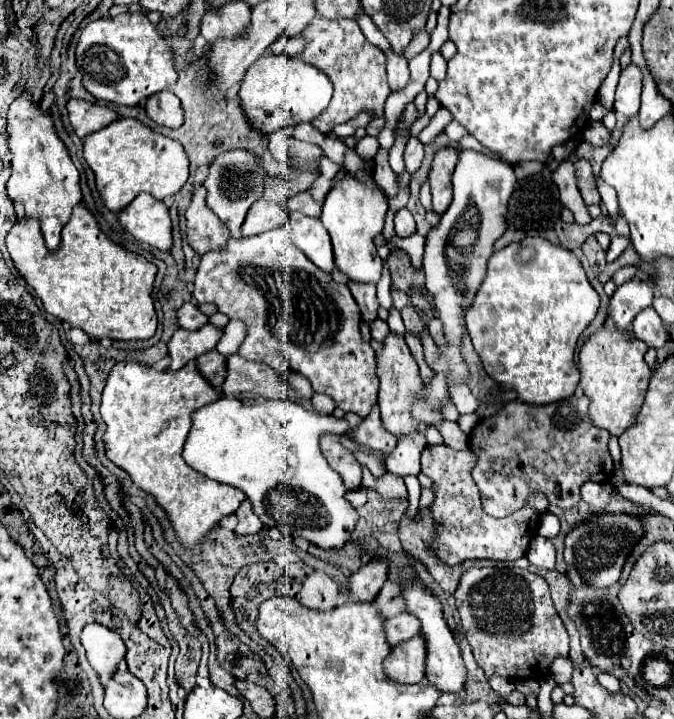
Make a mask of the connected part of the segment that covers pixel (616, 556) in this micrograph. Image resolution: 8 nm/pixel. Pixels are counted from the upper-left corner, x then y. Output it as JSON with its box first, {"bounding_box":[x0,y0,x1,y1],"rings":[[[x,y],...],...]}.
{"bounding_box":[564,513,646,589],"rings":[[[600,513],[588,521],[578,521],[570,525],[564,539],[564,561],[566,565],[574,565],[586,585],[596,589],[606,589],[618,583],[622,575],[622,567],[632,553],[636,541],[640,541],[646,533],[646,527],[638,515],[632,513]]]}

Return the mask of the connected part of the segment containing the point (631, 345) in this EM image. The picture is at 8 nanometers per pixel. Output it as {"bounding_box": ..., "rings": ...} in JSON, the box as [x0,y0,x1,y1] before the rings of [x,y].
{"bounding_box":[578,323,652,437],"rings":[[[606,323],[584,343],[578,355],[580,387],[590,399],[590,421],[598,429],[606,429],[612,437],[620,437],[636,423],[636,415],[640,413],[640,407],[644,403],[648,381],[652,377],[652,371],[644,361],[646,349],[648,347],[644,341],[630,341],[630,331],[618,333],[614,325]]]}

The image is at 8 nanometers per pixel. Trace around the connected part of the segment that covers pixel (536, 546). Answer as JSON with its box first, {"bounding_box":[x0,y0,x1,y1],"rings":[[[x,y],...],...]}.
{"bounding_box":[526,535,556,570],"rings":[[[536,535],[534,539],[530,542],[530,547],[526,553],[526,557],[531,564],[535,565],[535,562],[540,562],[539,566],[541,568],[546,568],[549,570],[554,569],[556,562],[556,550],[552,541],[549,539],[544,539],[540,535]]]}

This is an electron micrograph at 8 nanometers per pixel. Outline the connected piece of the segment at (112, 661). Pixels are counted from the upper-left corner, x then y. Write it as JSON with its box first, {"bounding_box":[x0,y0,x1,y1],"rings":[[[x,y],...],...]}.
{"bounding_box":[82,625,126,687],"rings":[[[86,625],[82,631],[82,645],[92,669],[98,673],[100,683],[106,687],[108,679],[116,673],[118,663],[126,657],[126,645],[118,633],[104,629],[104,625]]]}

